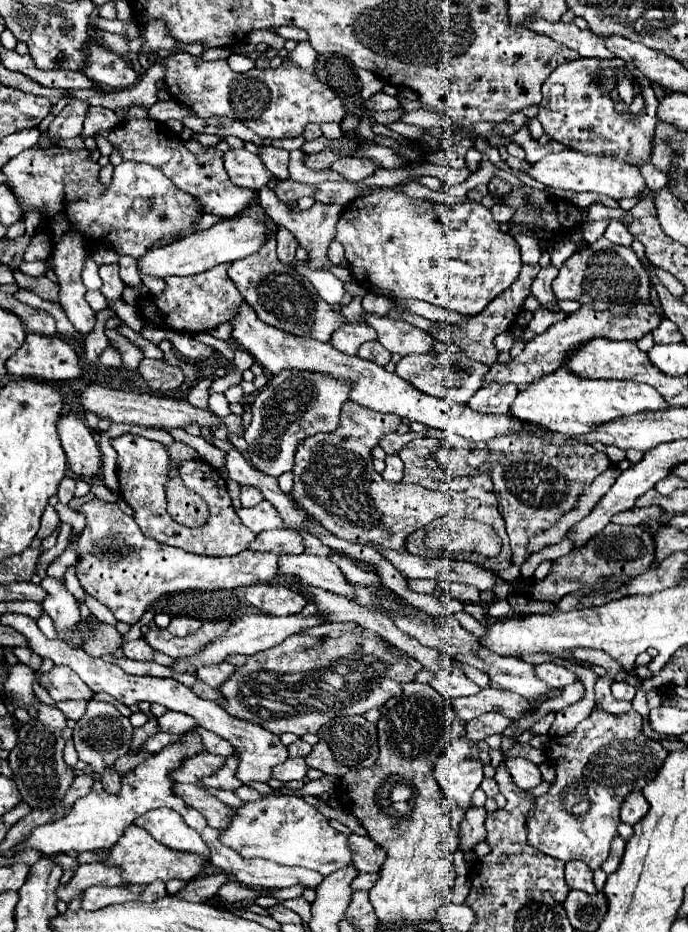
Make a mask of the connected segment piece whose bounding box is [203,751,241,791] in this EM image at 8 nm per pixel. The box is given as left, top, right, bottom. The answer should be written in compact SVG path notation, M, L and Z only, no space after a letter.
M233 751L229 757L225 757L225 763L213 775L209 775L209 777L203 779L203 785L217 787L217 789L227 789L227 791L235 791L237 787L241 787L239 779L235 777L237 765L239 765L239 755Z

